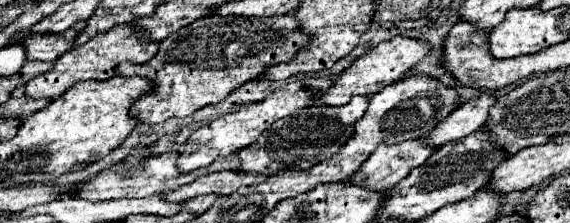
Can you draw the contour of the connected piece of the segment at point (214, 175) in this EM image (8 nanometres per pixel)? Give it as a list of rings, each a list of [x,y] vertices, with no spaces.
[[[212,171],[204,177],[194,179],[192,183],[184,185],[182,189],[160,193],[160,197],[170,201],[184,201],[196,195],[230,195],[242,185],[254,185],[264,181],[266,175],[248,175],[248,173],[234,173],[234,171]]]

